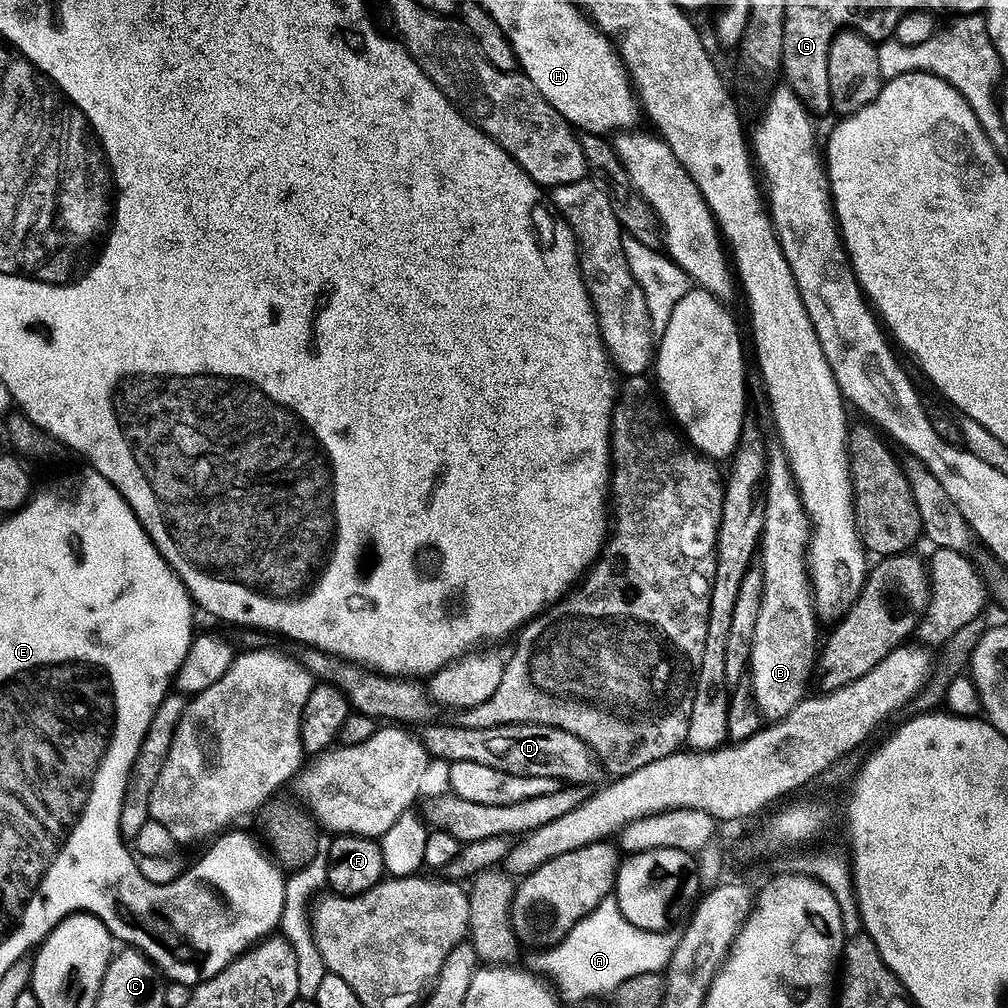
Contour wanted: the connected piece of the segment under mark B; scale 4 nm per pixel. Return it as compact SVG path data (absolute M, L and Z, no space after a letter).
M769 417L766 418L766 438L769 495L760 527L760 535L765 543L765 597L762 598L761 613L755 620L748 672L752 674L752 692L758 708L767 721L773 722L787 716L807 693L813 658L818 649L818 629L804 572L806 518L797 504L786 454Z

